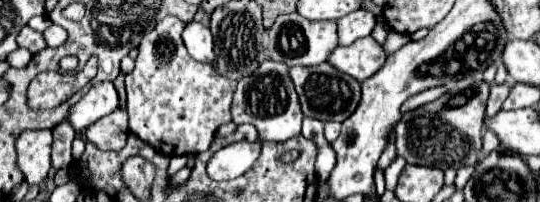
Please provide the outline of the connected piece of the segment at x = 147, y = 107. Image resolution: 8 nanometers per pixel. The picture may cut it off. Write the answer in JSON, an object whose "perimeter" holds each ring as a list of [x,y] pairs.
{"perimeter":[[[176,17],[162,19],[150,33],[146,33],[138,47],[136,67],[126,75],[126,93],[128,93],[128,115],[130,115],[130,131],[138,135],[142,141],[150,143],[164,155],[188,155],[192,151],[202,153],[210,147],[216,129],[222,123],[232,121],[230,103],[232,103],[232,83],[218,75],[214,67],[194,61],[182,43],[184,23]]]}

